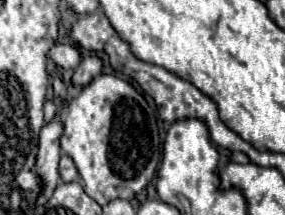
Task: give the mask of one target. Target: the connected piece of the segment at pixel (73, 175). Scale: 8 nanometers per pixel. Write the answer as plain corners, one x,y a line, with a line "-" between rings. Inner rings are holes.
61,155
59,173
61,173
61,179
63,179
63,181
75,181
75,179
79,179
77,167
73,165
73,159
71,159
69,155

